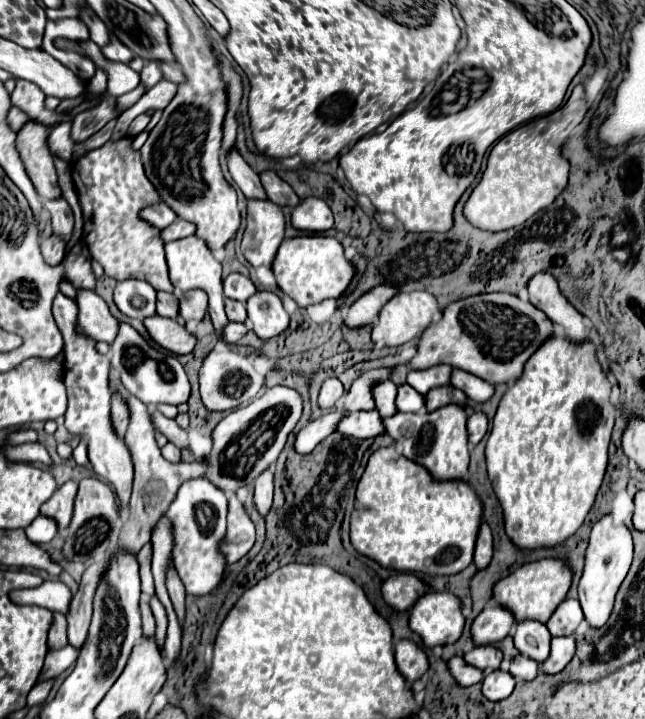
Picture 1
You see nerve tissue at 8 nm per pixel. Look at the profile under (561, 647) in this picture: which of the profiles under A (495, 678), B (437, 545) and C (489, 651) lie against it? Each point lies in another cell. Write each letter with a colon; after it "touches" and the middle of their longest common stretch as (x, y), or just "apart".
A: apart
B: apart
C: apart

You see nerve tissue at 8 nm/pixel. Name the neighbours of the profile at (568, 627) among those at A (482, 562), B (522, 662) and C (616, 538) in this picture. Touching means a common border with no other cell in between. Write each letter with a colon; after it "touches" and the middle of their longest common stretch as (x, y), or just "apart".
A: apart
B: apart
C: touches (581, 607)

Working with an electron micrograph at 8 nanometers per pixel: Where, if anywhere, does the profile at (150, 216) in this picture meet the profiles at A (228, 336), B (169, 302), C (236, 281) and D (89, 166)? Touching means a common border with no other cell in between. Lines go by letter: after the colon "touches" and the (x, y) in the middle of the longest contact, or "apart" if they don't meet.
A: apart
B: apart
C: apart
D: touches (145, 220)

